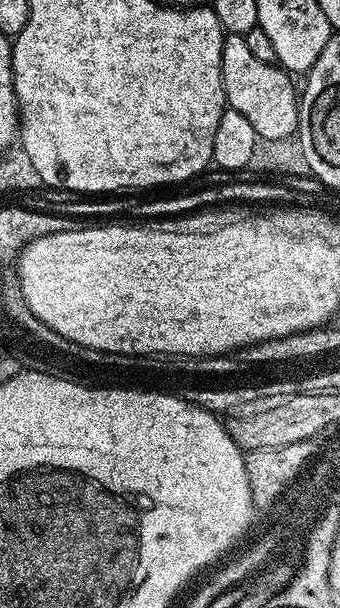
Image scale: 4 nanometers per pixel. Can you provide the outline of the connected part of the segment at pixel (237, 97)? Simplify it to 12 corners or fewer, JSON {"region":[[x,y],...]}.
{"region":[[225,36],[227,108],[257,138],[286,139],[300,124],[298,85],[262,63],[243,37]]}

